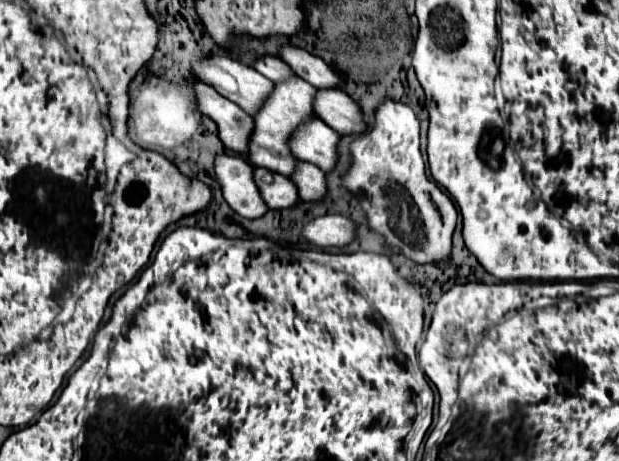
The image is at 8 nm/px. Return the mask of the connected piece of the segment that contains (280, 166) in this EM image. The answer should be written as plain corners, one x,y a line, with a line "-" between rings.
291,77
289,81
275,85
273,93
269,95
261,111
255,115
255,131
251,135
249,153
247,153
247,159
255,167
265,167
269,171
291,177
291,171
295,171
295,163
297,163
295,155
289,149
291,131
295,131
295,127
299,127
303,119
315,117
315,111
311,111
311,99
315,99
315,91
317,89
311,87
307,81
303,81
301,77

